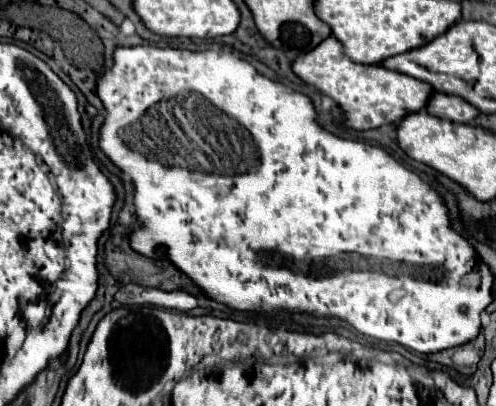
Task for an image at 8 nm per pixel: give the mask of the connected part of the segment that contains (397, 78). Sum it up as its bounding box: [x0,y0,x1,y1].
[293,36,433,130]

